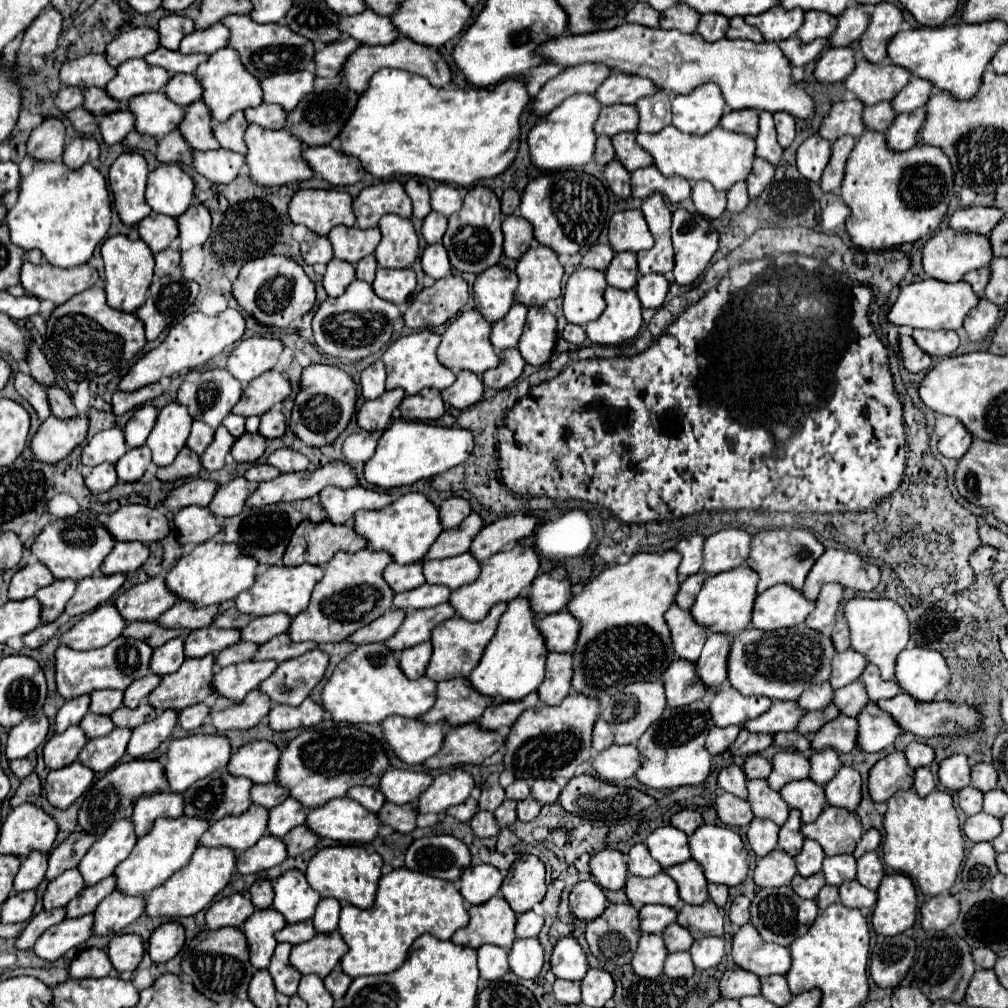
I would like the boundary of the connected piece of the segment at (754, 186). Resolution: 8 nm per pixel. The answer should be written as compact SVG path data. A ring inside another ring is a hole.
M755 156L753 168L751 168L751 174L749 174L749 180L745 180L747 182L749 196L751 198L757 198L771 184L773 174L775 174L775 168L767 160L761 160L759 156Z

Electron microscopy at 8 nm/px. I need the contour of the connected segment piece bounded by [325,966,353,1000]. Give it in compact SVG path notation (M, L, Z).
M337 966L337 968L325 978L325 988L331 992L331 996L333 996L335 1000L341 1000L341 998L345 996L345 992L347 992L347 988L349 988L351 982L353 982L353 980Z

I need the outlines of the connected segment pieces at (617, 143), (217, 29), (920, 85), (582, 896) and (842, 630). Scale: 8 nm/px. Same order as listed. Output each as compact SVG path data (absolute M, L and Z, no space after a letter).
M621 132L611 138L613 148L615 148L615 158L629 170L635 172L639 168L651 166L653 158L637 144L635 132Z
M217 22L217 24L211 24L211 28L195 30L193 34L185 36L185 40L181 40L179 52L181 54L193 54L193 52L211 54L217 48L225 48L227 38L229 38L229 30Z
M911 76L909 84L891 100L891 108L895 114L903 112L913 112L915 108L921 108L933 92L933 86L921 78Z
M585 880L573 886L569 896L571 912L581 920L595 920L607 908L607 898L599 884L593 880Z
M837 622L831 630L831 638L833 638L833 646L837 648L837 652L843 652L849 648L849 628L845 622Z

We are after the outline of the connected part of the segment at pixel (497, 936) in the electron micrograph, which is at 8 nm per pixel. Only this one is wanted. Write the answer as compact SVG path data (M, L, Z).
M497 894L481 906L471 906L469 916L471 916L469 926L457 930L451 942L475 950L481 948L483 944L495 944L511 950L517 920L511 906L503 900L503 896Z

